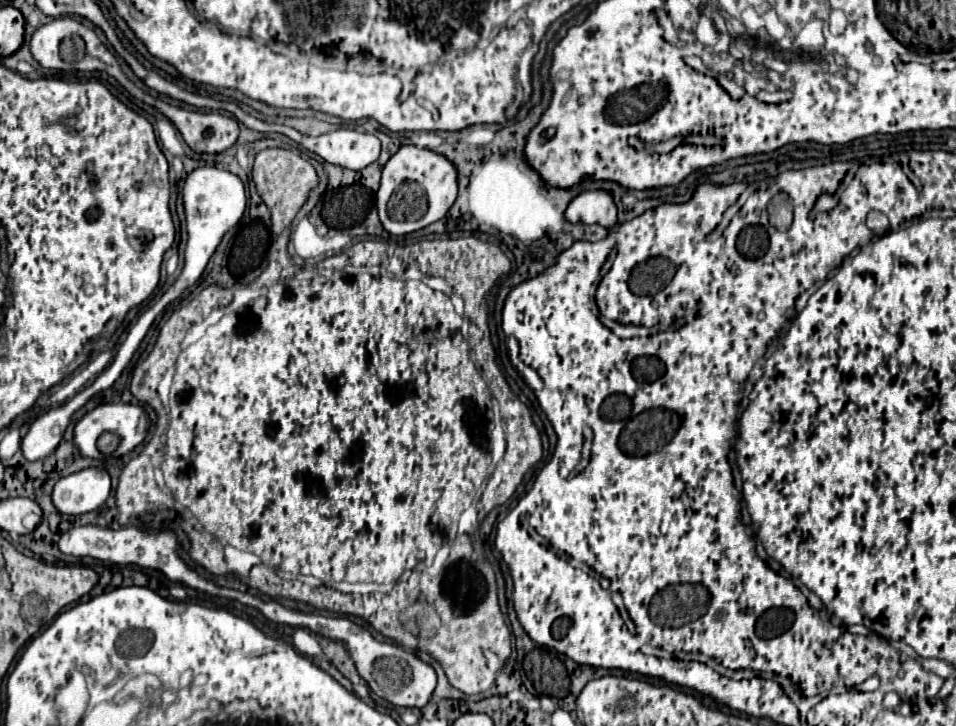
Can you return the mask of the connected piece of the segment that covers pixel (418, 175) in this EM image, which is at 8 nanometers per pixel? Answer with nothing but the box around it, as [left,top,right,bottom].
[376,146,458,236]

